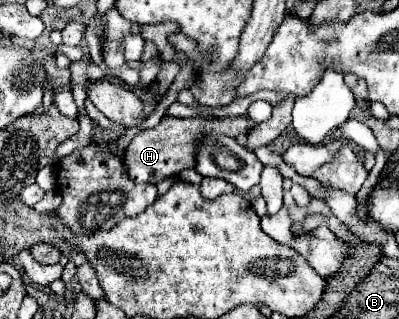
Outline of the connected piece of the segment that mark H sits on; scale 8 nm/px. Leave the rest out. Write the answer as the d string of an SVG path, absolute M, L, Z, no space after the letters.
M164 116L162 122L152 130L138 132L130 144L124 148L124 166L132 180L156 184L162 178L174 178L186 168L194 168L194 150L196 140L202 132L238 136L240 132L248 132L254 122L248 116L238 118L220 118L220 120L204 120L204 118L174 118Z

